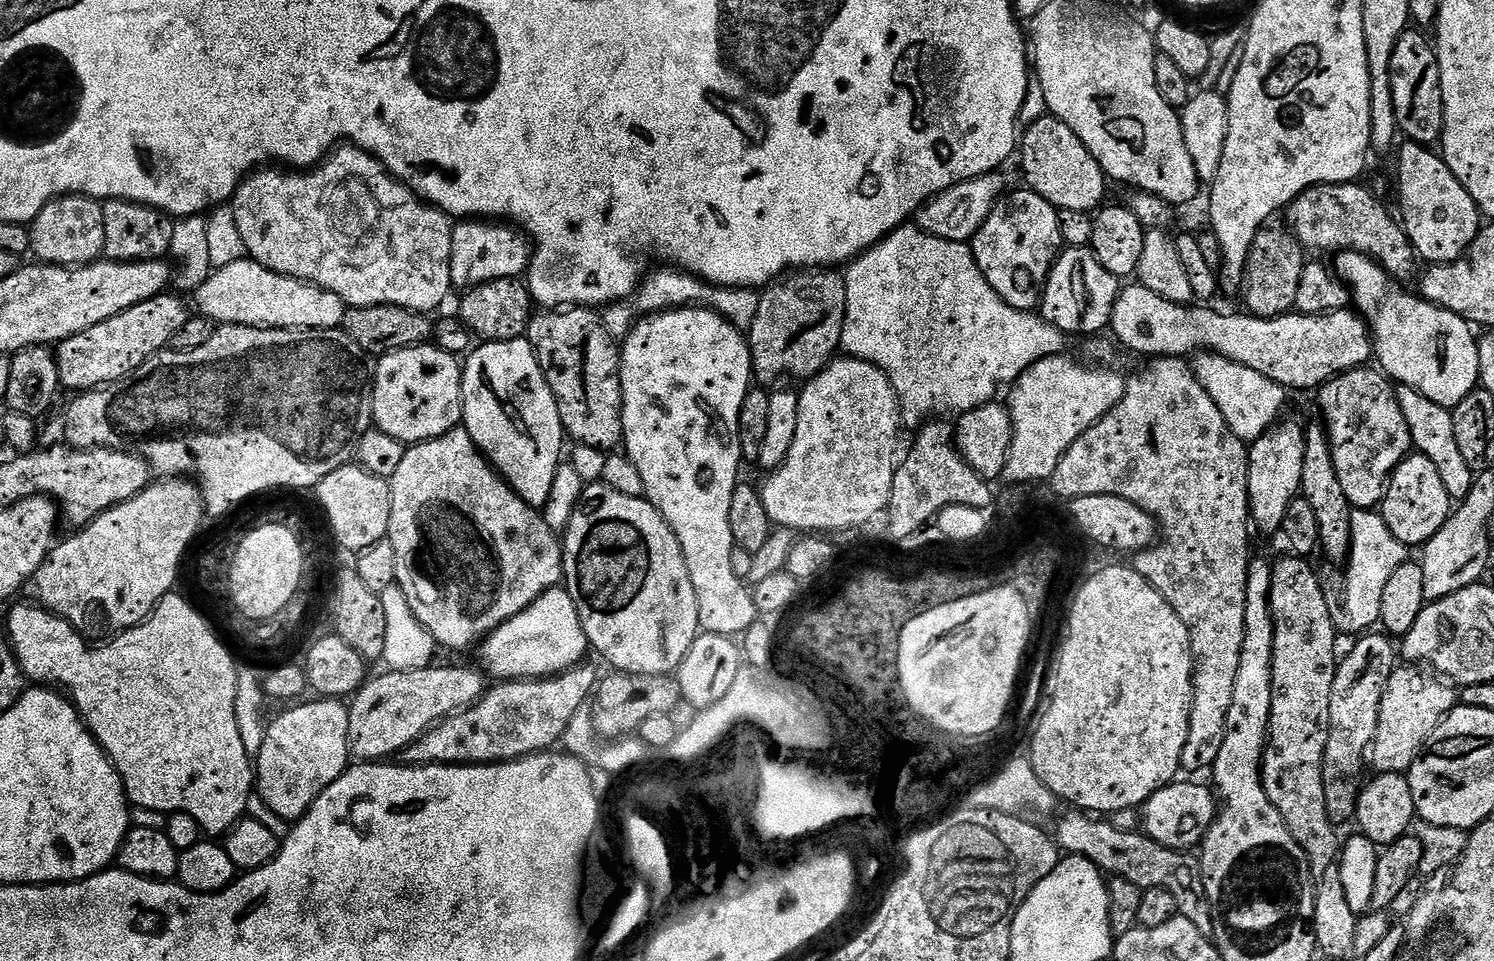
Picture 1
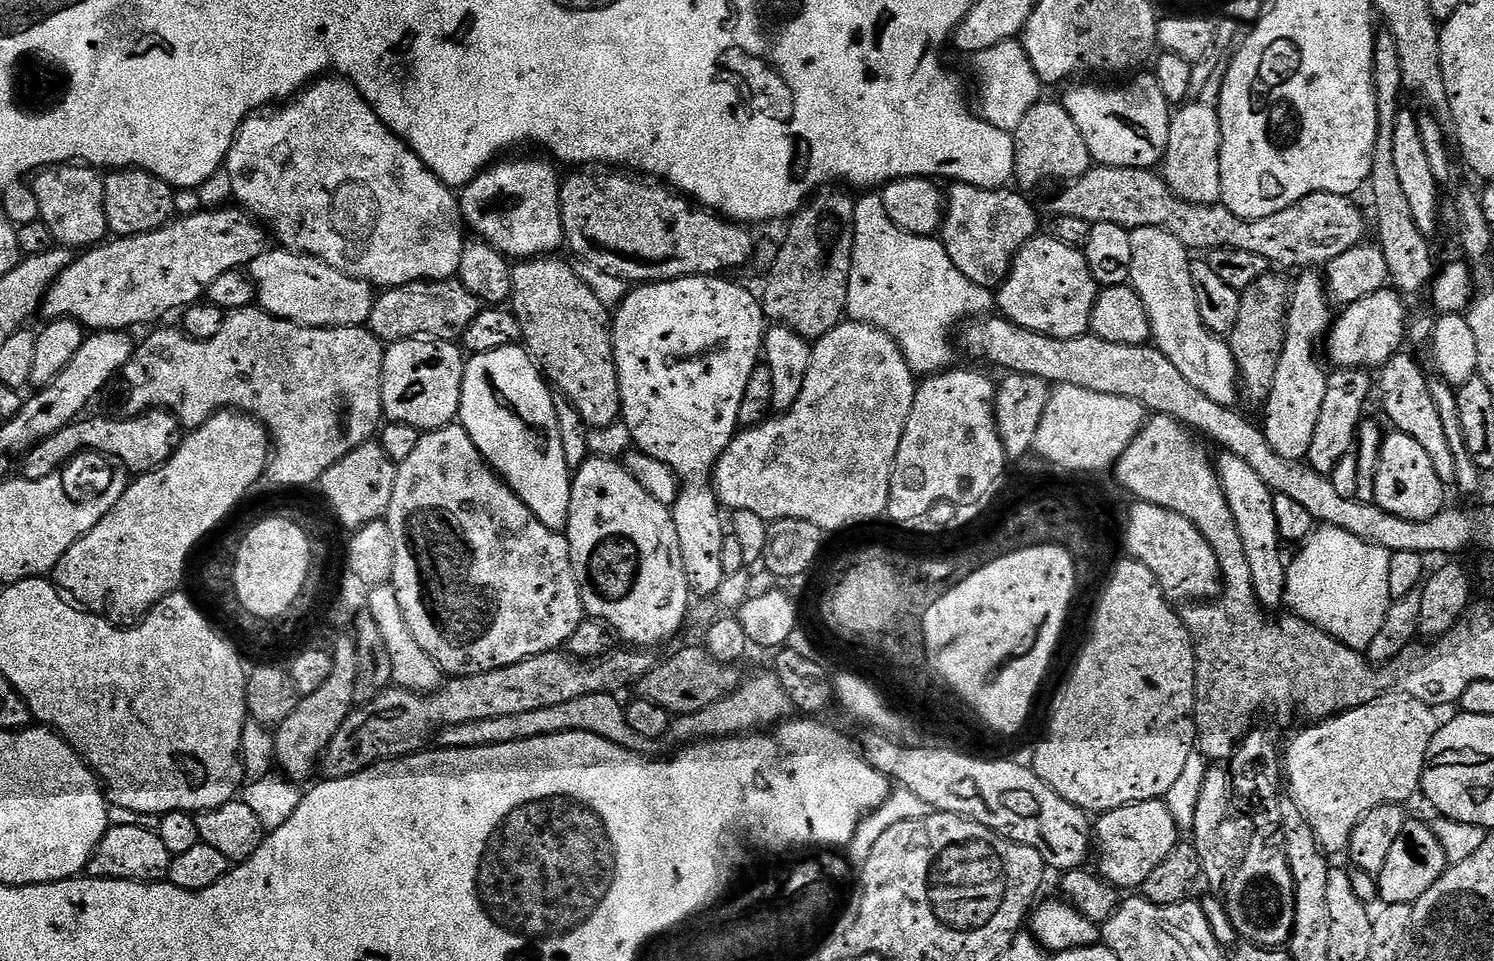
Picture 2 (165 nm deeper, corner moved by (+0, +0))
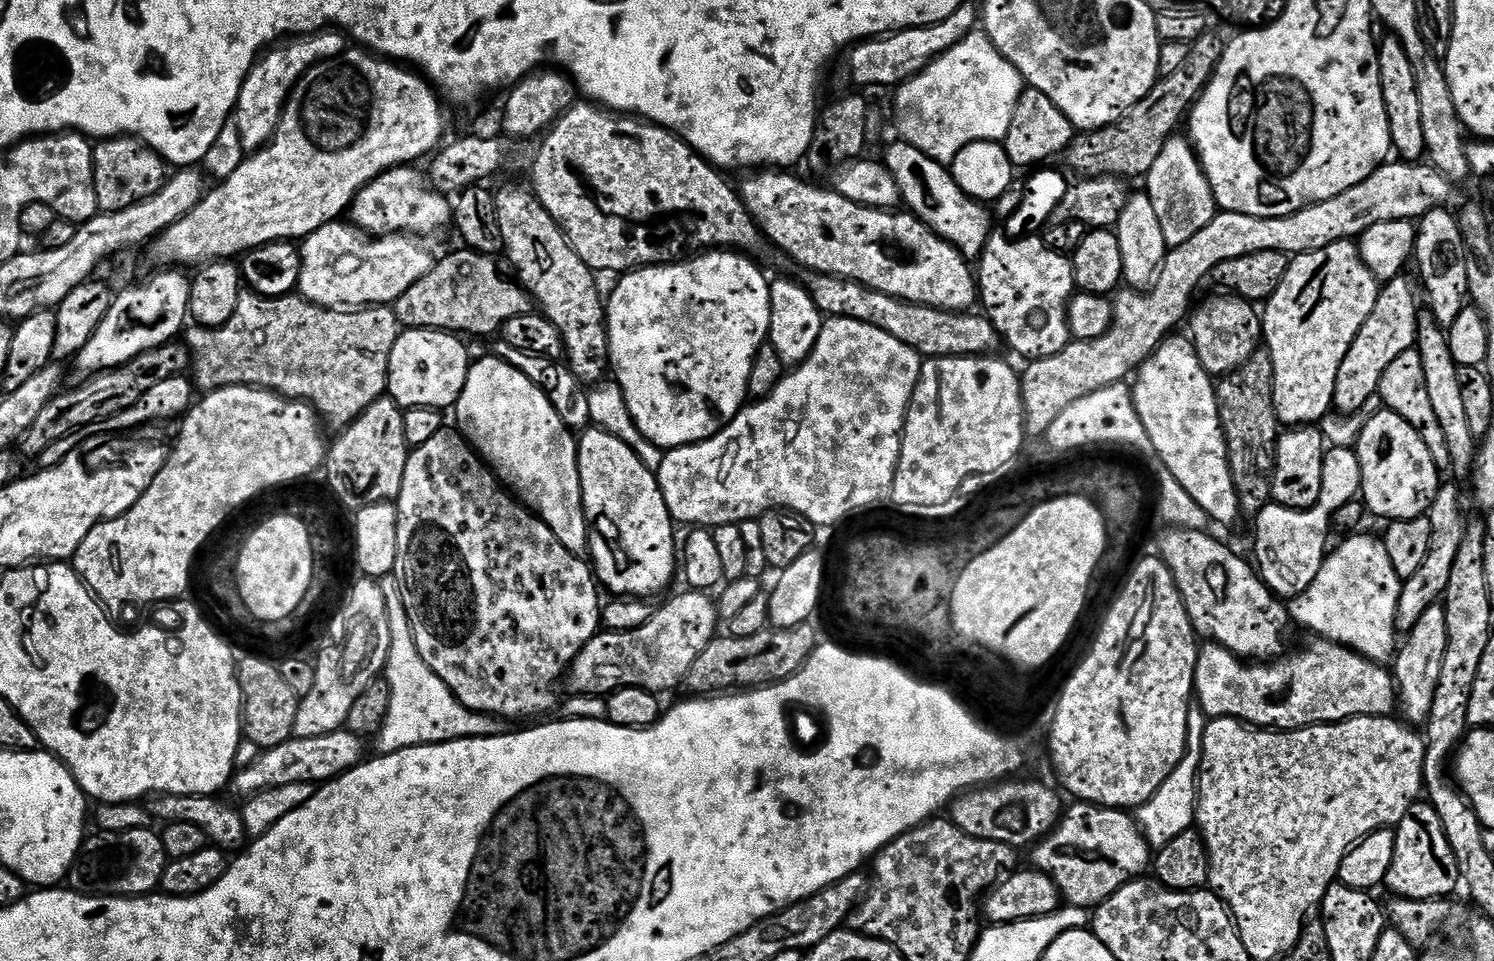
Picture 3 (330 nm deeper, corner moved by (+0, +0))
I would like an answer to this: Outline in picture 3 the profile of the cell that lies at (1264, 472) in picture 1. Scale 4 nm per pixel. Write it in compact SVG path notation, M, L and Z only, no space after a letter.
M1339 240L1322 250L1291 257L1288 269L1278 282L1278 290L1262 308L1264 326L1263 343L1274 362L1274 410L1284 426L1316 426L1333 411L1334 384L1338 382L1338 368L1362 322L1370 318L1382 287L1381 281L1370 274L1366 262L1362 262L1360 249L1352 240Z

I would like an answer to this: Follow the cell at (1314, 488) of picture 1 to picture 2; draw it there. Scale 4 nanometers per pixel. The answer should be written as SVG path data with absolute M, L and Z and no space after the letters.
M1341 368L1333 371L1326 382L1326 394L1322 401L1322 411L1318 414L1318 426L1314 429L1314 439L1310 441L1310 450L1306 463L1318 470L1323 476L1331 477L1332 471L1342 458L1353 455L1356 446L1356 433L1360 431L1360 422L1365 419L1364 407L1368 404L1368 395L1373 395L1374 380L1367 371L1359 368Z

